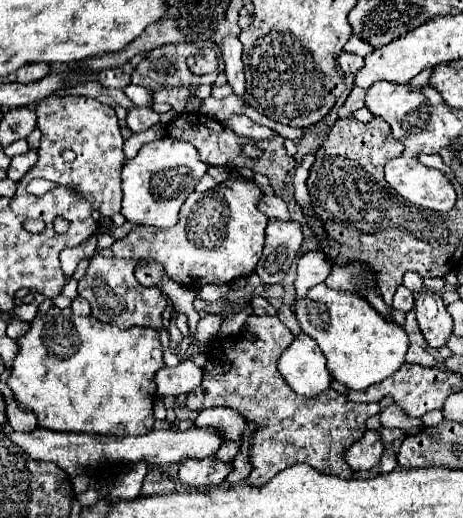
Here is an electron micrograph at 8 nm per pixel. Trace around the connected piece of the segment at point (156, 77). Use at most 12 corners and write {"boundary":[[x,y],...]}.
{"boundary":[[189,44],[151,50],[133,70],[131,82],[149,92],[161,86],[213,85],[224,71],[197,76],[187,68]]}

